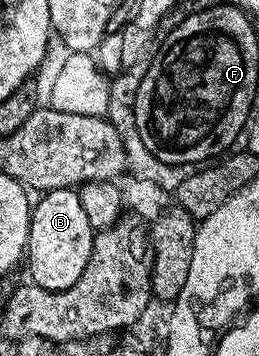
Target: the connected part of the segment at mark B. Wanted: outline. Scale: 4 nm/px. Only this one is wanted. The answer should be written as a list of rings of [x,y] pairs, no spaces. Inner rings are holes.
[[[54,188],[38,199],[31,209],[25,264],[27,262],[31,271],[30,283],[50,292],[60,292],[81,278],[81,270],[85,270],[93,250],[96,229],[92,228],[89,214],[81,207],[81,198],[75,188]]]

